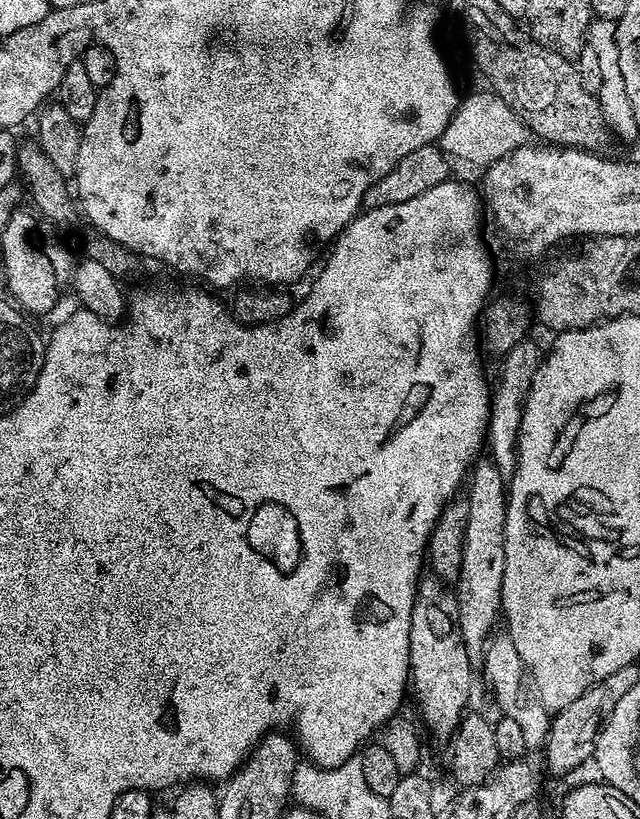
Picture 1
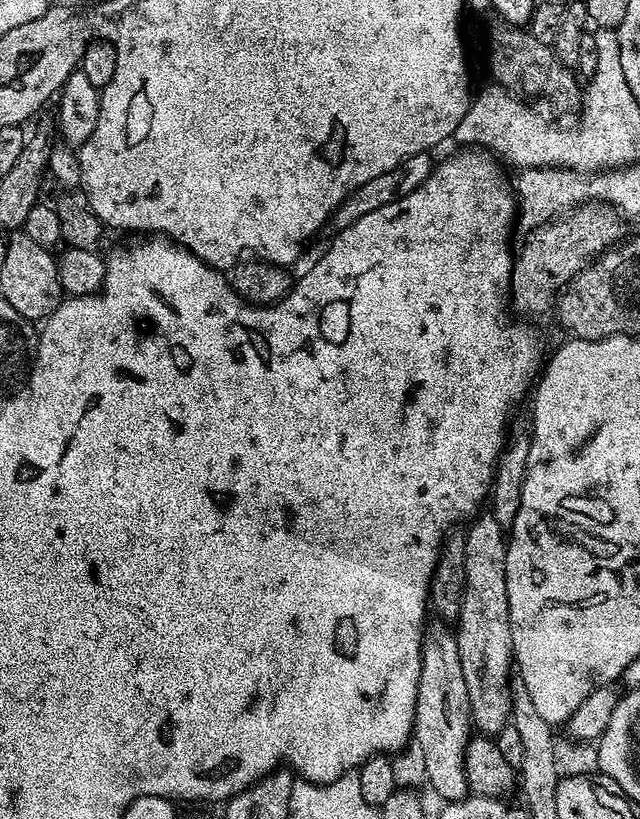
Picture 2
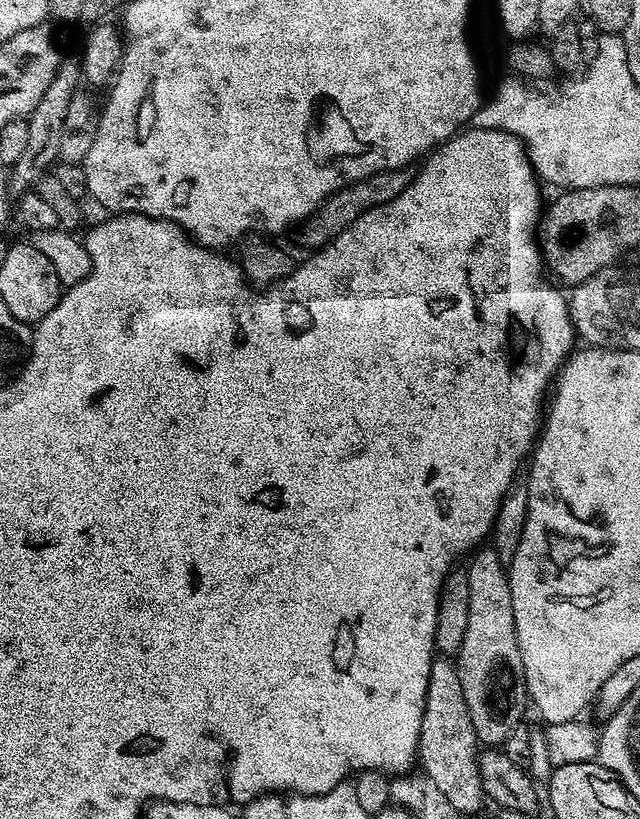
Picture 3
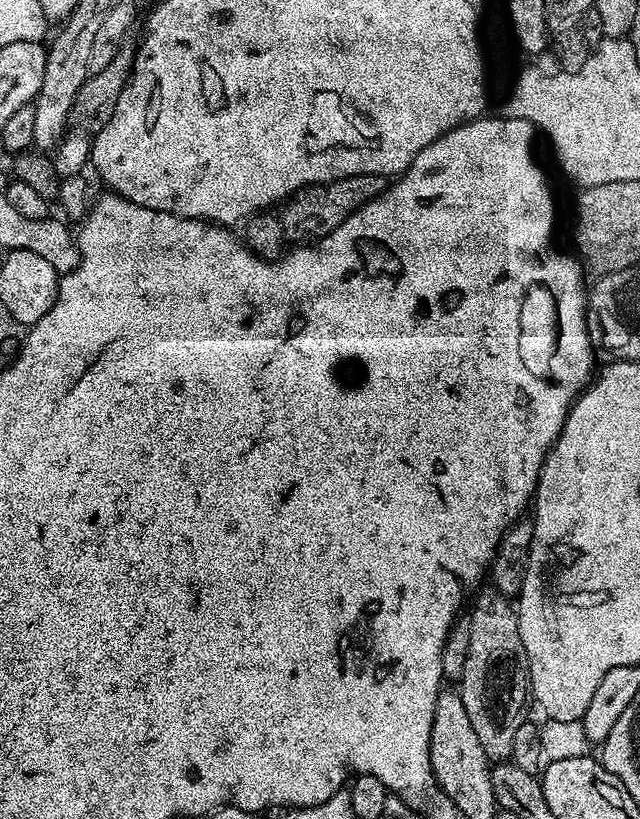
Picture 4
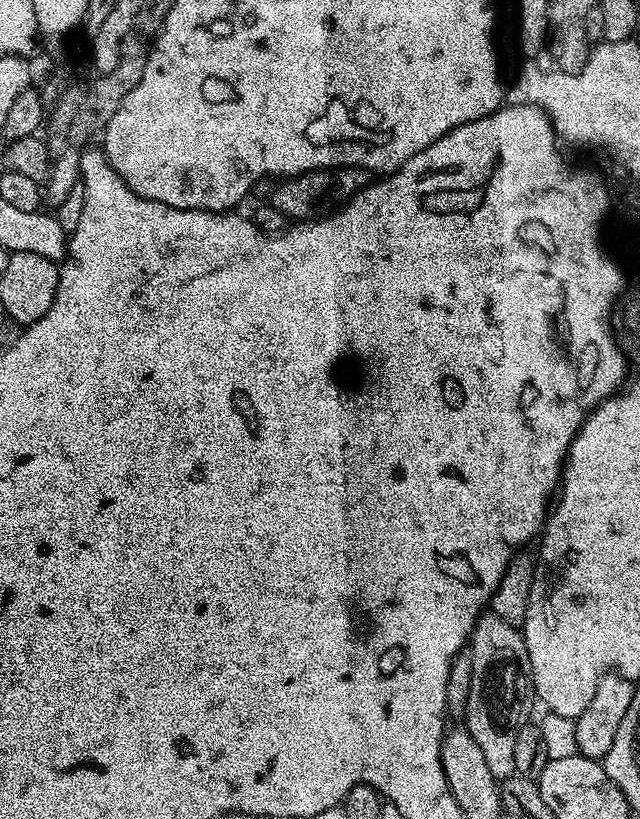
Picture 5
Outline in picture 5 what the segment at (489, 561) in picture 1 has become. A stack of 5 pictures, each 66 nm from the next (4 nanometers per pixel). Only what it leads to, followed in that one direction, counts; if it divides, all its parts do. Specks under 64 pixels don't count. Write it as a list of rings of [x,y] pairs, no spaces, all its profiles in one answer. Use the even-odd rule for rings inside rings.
[[[491,614],[481,615],[470,637],[473,656],[473,681],[470,684],[469,702],[462,720],[468,732],[478,742],[486,757],[486,766],[498,782],[515,773],[514,738],[518,730],[529,723],[534,705],[530,654],[526,650],[524,633],[517,625]]]

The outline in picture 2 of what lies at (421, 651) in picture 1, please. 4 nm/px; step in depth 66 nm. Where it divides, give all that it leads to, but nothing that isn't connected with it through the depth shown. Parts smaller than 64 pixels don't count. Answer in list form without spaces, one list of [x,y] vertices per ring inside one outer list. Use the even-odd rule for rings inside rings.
[[[435,622],[429,623],[424,629],[424,640],[420,646],[421,670],[418,674],[418,698],[416,699],[416,709],[414,710],[414,722],[412,723],[412,731],[414,733],[414,742],[418,746],[422,746],[422,754],[426,757],[426,774],[428,775],[426,784],[427,787],[432,787],[438,795],[441,796],[441,801],[451,802],[454,800],[462,800],[469,795],[468,779],[466,778],[466,770],[464,769],[464,751],[468,745],[470,737],[474,732],[472,723],[472,711],[470,710],[470,694],[466,694],[466,678],[462,675],[462,661],[458,658],[458,642],[456,641],[456,633],[447,623]]]

